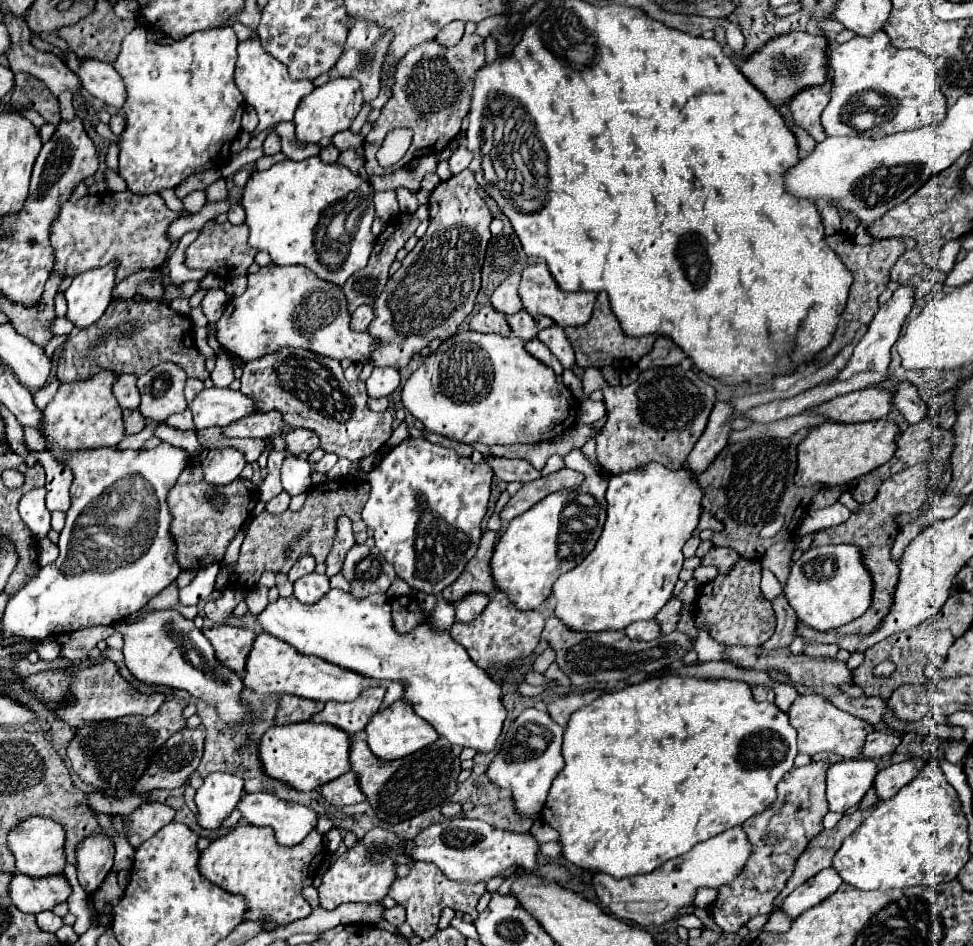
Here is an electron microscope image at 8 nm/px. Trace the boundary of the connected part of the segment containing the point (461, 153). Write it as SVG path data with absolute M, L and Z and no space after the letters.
M460 144L460 148L454 152L454 156L450 158L450 170L454 172L454 174L458 174L458 172L462 172L464 168L468 168L468 164L472 162L472 152L464 146L464 144Z

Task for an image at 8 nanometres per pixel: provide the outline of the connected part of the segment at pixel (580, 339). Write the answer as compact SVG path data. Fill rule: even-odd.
M600 292L596 296L596 304L594 304L594 312L592 312L592 320L584 326L578 328L566 328L566 336L572 342L572 348L576 352L576 364L582 368L588 366L606 366L606 364L614 364L614 362L630 362L636 364L644 354L648 354L652 350L652 344L656 340L656 336L642 336L642 338L630 338L622 332L616 316L612 314L610 306L608 306L608 294Z

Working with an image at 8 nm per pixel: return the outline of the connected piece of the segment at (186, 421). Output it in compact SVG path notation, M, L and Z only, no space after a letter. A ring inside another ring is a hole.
M184 410L184 412L180 412L180 414L172 414L172 416L166 420L166 424L168 424L170 428L182 430L182 432L186 432L186 430L196 430L196 426L194 426L194 422L192 422L192 418L190 418L190 410Z

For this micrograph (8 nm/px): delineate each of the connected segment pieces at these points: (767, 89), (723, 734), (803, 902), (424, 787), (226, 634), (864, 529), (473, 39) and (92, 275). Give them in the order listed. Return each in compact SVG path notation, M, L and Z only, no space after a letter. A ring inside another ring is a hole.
M792 32L784 34L780 38L772 38L772 42L766 42L764 48L756 50L756 54L750 54L742 66L740 72L776 106L784 106L796 96L796 92L812 86L822 86L828 82L828 38L818 34L812 36L808 32Z
M666 676L666 678L652 678L644 680L640 684L626 686L618 692L604 694L596 698L592 704L576 710L568 726L564 730L564 742L562 742L562 756L564 756L564 770L556 776L550 794L548 804L542 808L542 822L552 826L560 832L564 858L572 864L576 864L582 870L588 870L592 874L602 872L610 874L614 878L626 878L634 874L646 874L662 866L666 860L686 854L694 844L700 844L712 836L722 834L728 828L734 828L738 824L744 824L750 816L760 814L776 800L776 784L782 780L782 776L794 766L796 750L796 730L790 726L788 716L770 702L756 702L752 698L750 686L740 680L714 680L714 678L694 678L694 676Z
M826 868L818 872L814 878L810 878L808 882L804 882L802 886L798 886L798 890L794 890L778 910L784 910L788 916L796 918L804 910L820 904L830 894L834 894L840 888L840 884L842 878L838 876L838 872L834 868Z
M350 736L350 770L356 774L358 786L370 806L376 810L376 816L386 824L398 824L424 810L444 804L456 792L460 752L462 746L452 746L446 738L438 738L434 744L414 752L412 756L382 762L374 758L374 754L370 754L364 740L360 740L358 736Z
M212 626L212 628L204 628L204 636L212 642L218 662L232 668L232 672L242 674L256 634L248 628Z
M932 462L928 466L916 464L912 468L906 468L904 472L898 472L892 478L888 478L886 482L882 482L878 496L870 504L862 504L862 510L858 514L852 514L850 520L814 534L812 546L820 546L820 544L854 544L854 546L858 546L862 552L864 566L872 574L872 586L874 586L872 606L860 618L848 622L846 626L838 628L834 632L838 632L838 634L872 634L880 626L882 618L886 616L886 612L892 604L892 594L894 594L896 578L898 578L898 562L894 562L890 558L890 550L892 550L894 538L898 534L898 526L894 520L898 514L914 512L914 510L922 508L922 504L928 500L930 488L934 486L934 482L942 474L942 470L944 470L942 462Z
M464 34L456 46L440 46L440 42L424 42L412 48L396 66L396 86L392 88L392 98L380 112L380 118L372 124L372 132L364 140L366 150L366 174L392 174L394 170L406 166L410 160L442 152L460 132L462 120L468 114L472 102L472 82L476 70L484 66L484 38L478 34ZM394 128L410 128L414 140L406 156L392 168L380 168L376 162L376 152L382 146L384 136Z
M114 264L88 270L76 276L70 288L64 292L68 302L66 318L76 328L92 326L92 322L96 322L112 302L114 270Z

